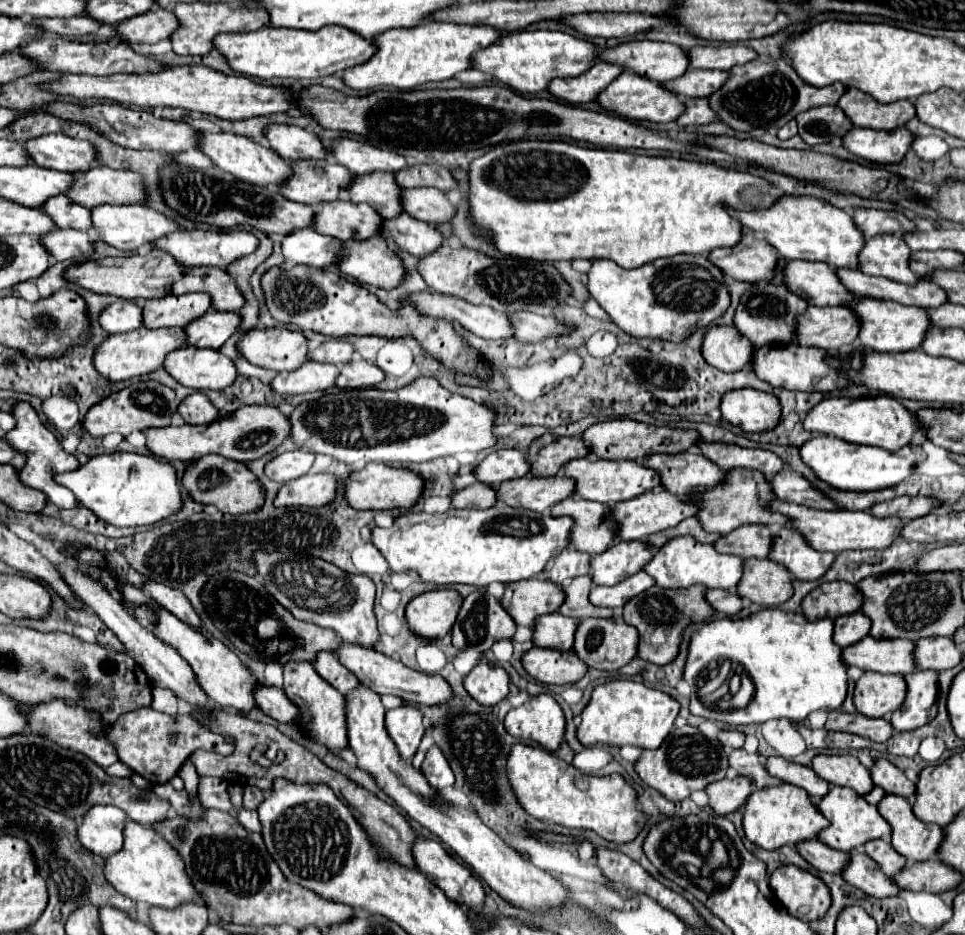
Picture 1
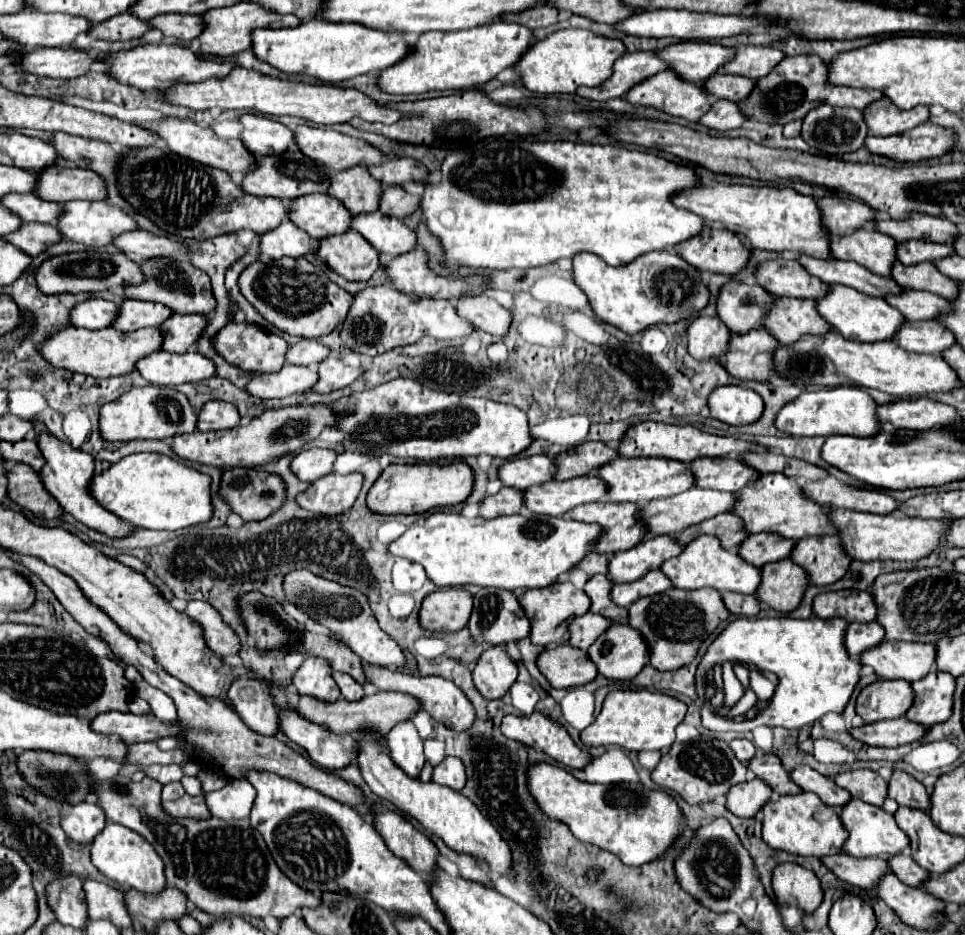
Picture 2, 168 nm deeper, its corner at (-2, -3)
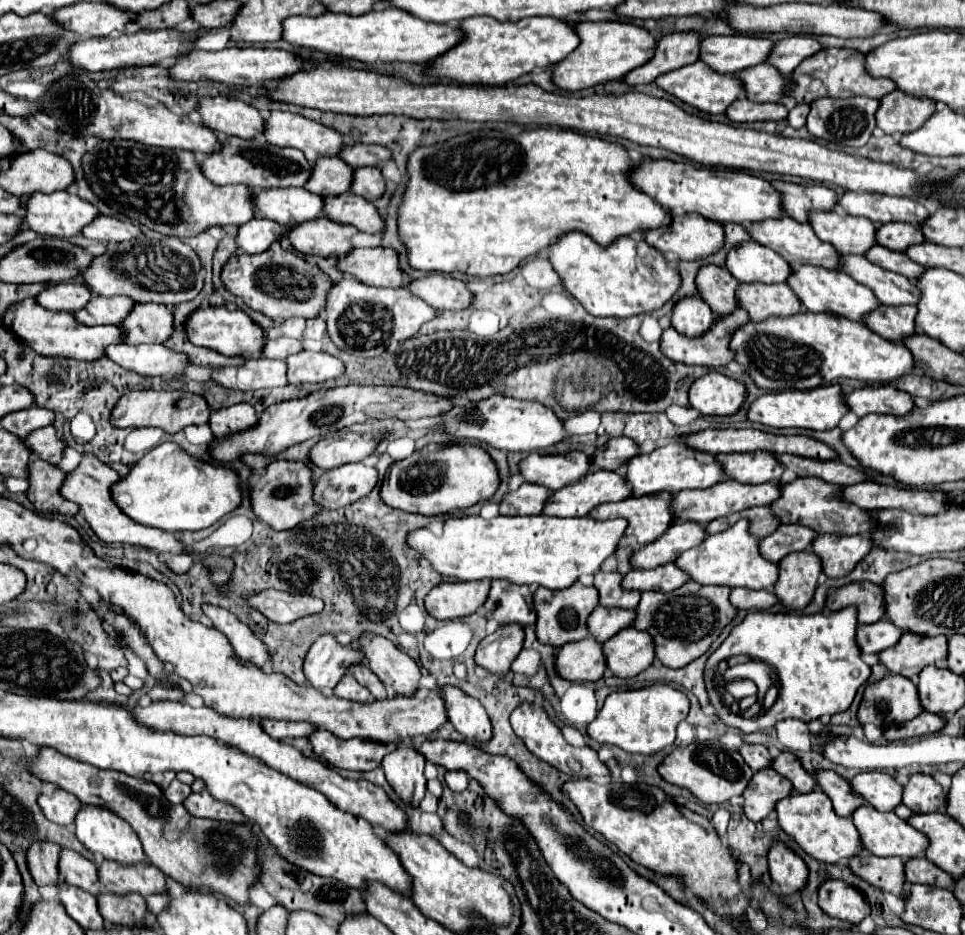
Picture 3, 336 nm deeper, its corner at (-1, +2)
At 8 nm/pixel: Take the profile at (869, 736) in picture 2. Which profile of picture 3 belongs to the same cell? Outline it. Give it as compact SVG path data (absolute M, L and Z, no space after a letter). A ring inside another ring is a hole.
M923 711L921 715L917 715L911 721L897 723L897 725L891 725L889 729L885 729L885 739L887 741L897 741L897 739L925 737L925 735L937 733L939 729L943 729L943 725L945 725L945 717L943 715Z

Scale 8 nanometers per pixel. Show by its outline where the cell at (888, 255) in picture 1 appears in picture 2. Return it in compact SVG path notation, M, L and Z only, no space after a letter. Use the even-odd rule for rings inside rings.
M864 226L848 236L842 236L840 240L832 240L832 254L838 260L852 260L878 276L890 276L892 262L898 260L896 258L896 240L888 238L886 234L882 234L878 230L872 230L872 226Z

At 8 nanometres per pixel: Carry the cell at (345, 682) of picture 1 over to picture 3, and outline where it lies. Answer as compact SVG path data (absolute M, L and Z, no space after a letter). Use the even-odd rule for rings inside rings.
M347 673L347 675L339 681L339 685L335 687L335 697L339 697L339 699L349 699L349 701L357 701L357 703L371 703L371 701L373 701L371 693L369 693L367 689L363 689L363 687L353 679L351 673Z

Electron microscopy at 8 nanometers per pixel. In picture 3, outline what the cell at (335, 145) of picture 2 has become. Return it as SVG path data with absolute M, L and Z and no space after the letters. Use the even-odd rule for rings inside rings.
M271 111L265 119L263 135L271 145L303 151L307 161L335 157L345 145L343 137L335 129L291 111Z

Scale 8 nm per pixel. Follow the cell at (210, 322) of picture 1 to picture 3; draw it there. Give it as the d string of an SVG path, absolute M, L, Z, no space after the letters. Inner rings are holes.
M135 303L131 315L121 321L121 329L127 333L127 345L163 343L173 331L173 315L165 305Z

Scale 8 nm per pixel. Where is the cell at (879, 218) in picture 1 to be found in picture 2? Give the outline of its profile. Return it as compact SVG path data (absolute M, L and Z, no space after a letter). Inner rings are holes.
M822 198L820 210L824 226L832 236L852 234L852 230L872 224L876 220L876 214L868 204L850 198Z

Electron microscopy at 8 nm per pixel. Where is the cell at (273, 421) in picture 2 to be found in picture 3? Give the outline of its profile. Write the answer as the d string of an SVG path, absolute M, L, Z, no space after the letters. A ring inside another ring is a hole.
M345 385L335 389L319 389L303 399L291 399L283 403L275 403L267 407L259 419L259 425L247 429L237 435L229 435L213 441L213 457L223 463L231 463L243 453L261 453L261 455L277 455L283 449L307 441L311 437L327 437L337 433L353 423L363 423L369 417L385 419L395 417L401 421L421 419L421 417L439 417L453 409L449 397L439 397L433 393L423 393L407 387L387 387L387 385Z

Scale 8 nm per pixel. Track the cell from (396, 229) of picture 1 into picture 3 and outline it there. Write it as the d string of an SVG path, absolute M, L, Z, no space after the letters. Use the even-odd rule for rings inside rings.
M343 193L335 197L323 197L325 199L325 217L343 225L353 225L359 231L381 235L383 233L383 219L379 217L373 203L367 199L355 195L355 193Z

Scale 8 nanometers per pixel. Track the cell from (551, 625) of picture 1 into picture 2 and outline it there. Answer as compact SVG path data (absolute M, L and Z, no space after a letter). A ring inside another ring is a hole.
M586 612L580 618L574 618L572 626L568 626L568 644L580 650L588 650L588 646L610 626L612 622L608 618L602 618L600 614Z

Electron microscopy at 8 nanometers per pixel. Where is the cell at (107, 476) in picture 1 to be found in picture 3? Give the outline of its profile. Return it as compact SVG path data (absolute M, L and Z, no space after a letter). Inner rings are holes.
M161 443L133 465L123 481L113 485L113 499L133 521L179 533L211 527L223 515L235 511L243 495L239 477L231 467L201 461L183 451L177 443Z

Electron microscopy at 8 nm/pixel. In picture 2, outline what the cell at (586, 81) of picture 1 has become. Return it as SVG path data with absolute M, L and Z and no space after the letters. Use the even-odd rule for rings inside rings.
M634 52L634 54L624 54L622 58L618 58L614 62L612 68L612 76L602 82L596 88L580 88L576 90L578 96L586 98L586 100L598 100L598 102L606 102L610 98L618 98L624 96L626 90L630 90L636 82L666 70L666 64L656 58L654 52Z

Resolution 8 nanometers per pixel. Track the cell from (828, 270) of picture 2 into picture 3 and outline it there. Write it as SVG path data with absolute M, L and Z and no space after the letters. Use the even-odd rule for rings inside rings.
M779 217L779 221L763 221L763 225L747 225L745 231L749 233L749 237L753 241L759 241L761 245L773 249L793 267L807 263L807 265L821 265L825 269L837 269L837 265L839 265L839 253L831 245L819 241L819 237L815 235L815 231L811 229L809 223L799 223L791 217Z

